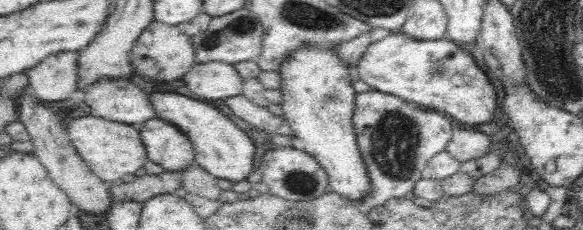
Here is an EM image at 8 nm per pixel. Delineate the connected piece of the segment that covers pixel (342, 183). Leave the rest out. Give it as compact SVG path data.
M302 46L294 50L284 64L278 70L281 76L280 90L282 91L282 117L290 123L293 131L293 137L299 138L305 145L307 154L312 155L316 161L326 170L329 179L329 190L350 201L361 201L366 195L369 195L370 176L366 169L366 164L358 149L356 134L354 133L354 124L352 116L354 114L354 102L356 91L350 84L356 79L353 68L348 64L342 64L337 55L337 47L334 46Z

